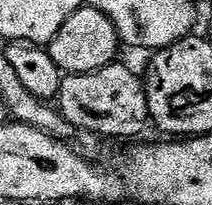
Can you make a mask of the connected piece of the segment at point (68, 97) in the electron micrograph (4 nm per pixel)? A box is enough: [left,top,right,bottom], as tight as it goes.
[55,61,150,139]

